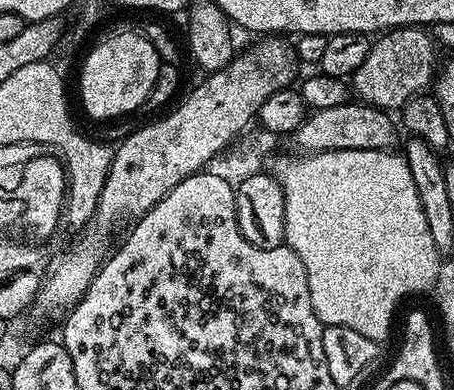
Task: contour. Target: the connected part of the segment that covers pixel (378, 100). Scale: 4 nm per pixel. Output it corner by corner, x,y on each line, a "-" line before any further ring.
401,26
386,31
372,41
369,56
365,56
361,68
357,68
357,72
349,79
354,97
379,110
398,111
409,99
424,93
434,83
437,73
435,50
437,51
436,39
426,29

